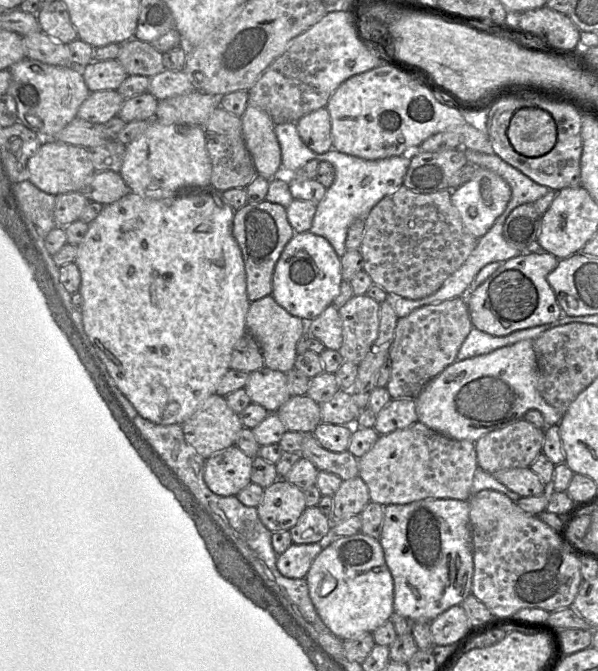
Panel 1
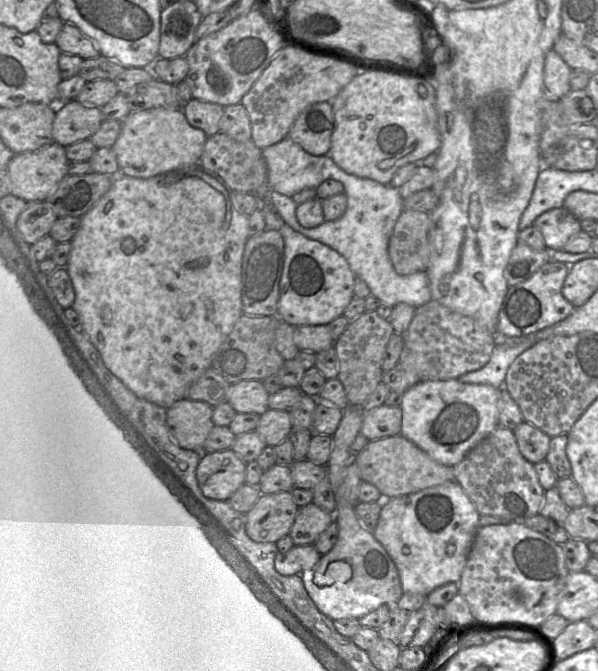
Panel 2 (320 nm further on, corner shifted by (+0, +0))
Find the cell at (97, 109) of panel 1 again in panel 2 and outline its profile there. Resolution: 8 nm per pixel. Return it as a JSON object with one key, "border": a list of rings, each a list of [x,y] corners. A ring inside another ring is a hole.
{"border":[[[76,99],[56,106],[52,126],[53,142],[67,147],[90,139],[103,122],[101,108],[82,104]]]}

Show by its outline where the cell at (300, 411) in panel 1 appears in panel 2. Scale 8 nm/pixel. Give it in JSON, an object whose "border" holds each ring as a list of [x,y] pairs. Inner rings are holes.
{"border":[[[268,409],[260,415],[256,431],[267,446],[275,447],[289,438],[292,428],[289,412]]]}

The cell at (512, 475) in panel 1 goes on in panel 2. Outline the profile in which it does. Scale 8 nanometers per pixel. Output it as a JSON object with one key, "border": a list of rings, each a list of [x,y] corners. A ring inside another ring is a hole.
{"border":[[[497,426],[487,437],[485,437],[476,446],[474,446],[458,464],[453,466],[453,472],[454,472],[455,481],[463,488],[465,493],[474,503],[480,515],[498,516],[501,518],[505,518],[506,520],[513,520],[513,522],[510,522],[510,523],[524,524],[524,520],[539,514],[540,509],[544,503],[545,490],[541,486],[538,480],[538,476],[537,476],[537,472],[535,470],[534,464],[527,461],[525,457],[519,451],[513,431],[503,426]]]}

